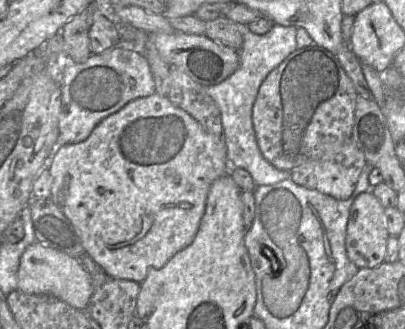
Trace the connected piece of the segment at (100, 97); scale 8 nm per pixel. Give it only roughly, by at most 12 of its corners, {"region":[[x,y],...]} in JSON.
{"region":[[114,46],[67,62],[58,142],[155,93],[146,58]]}

